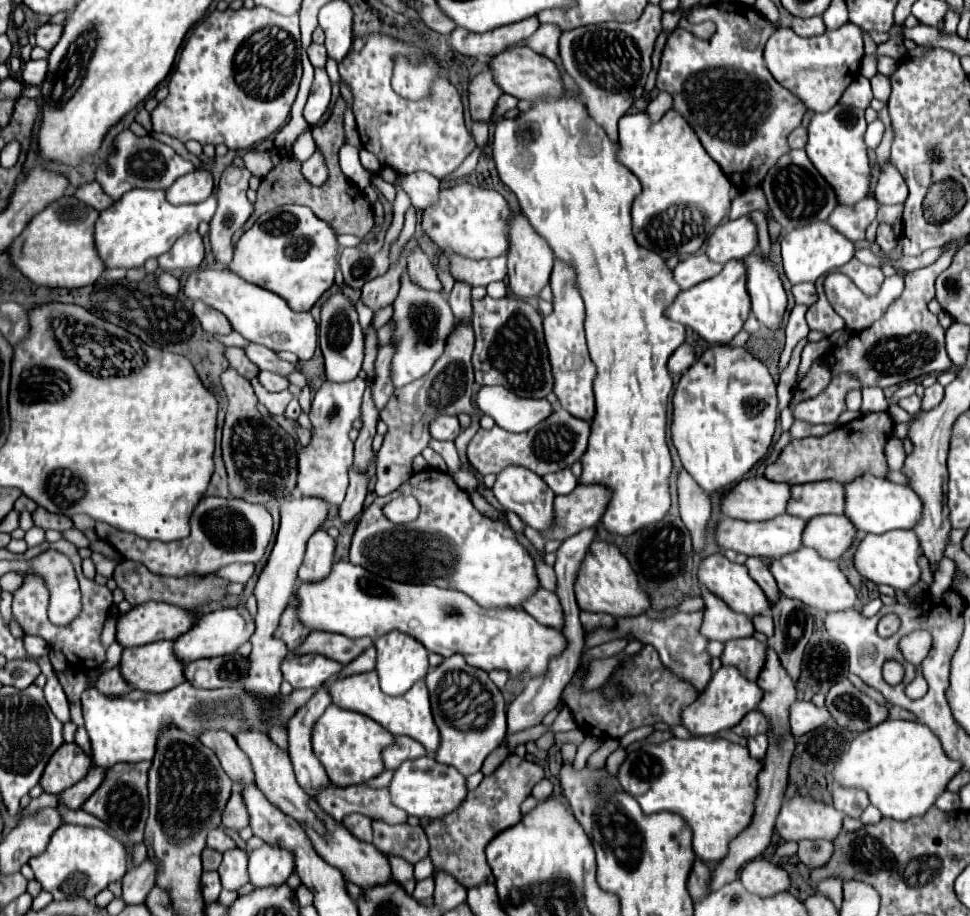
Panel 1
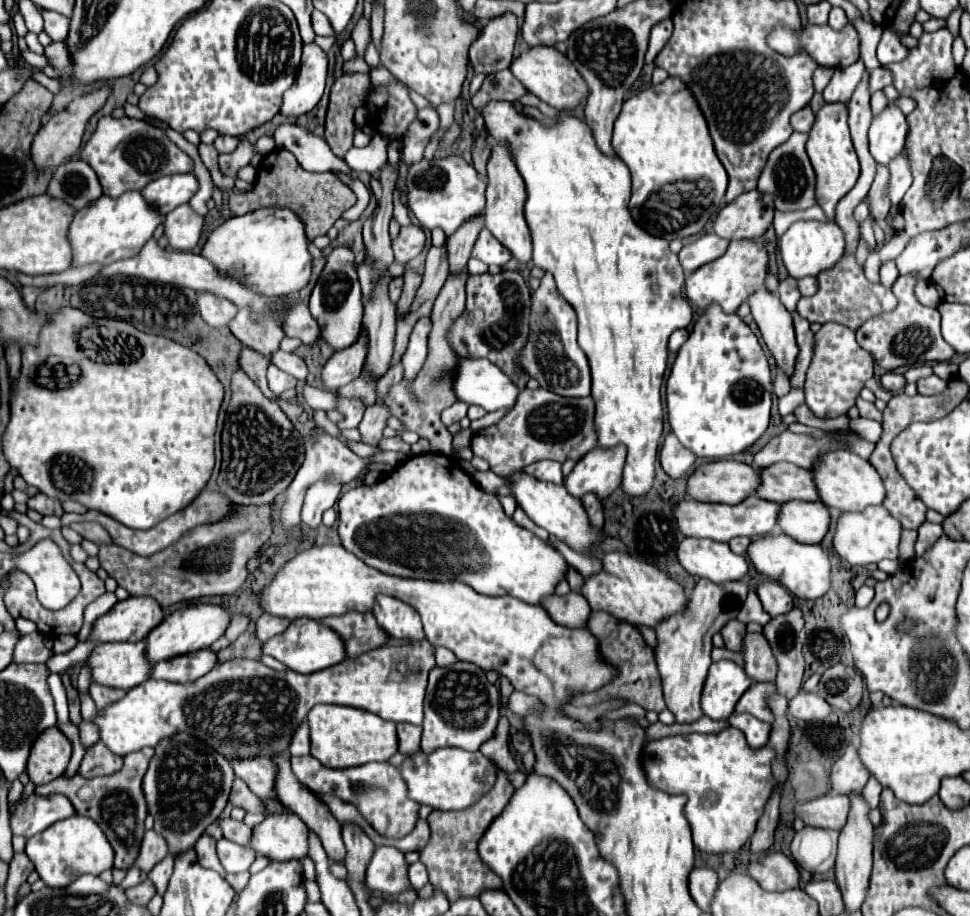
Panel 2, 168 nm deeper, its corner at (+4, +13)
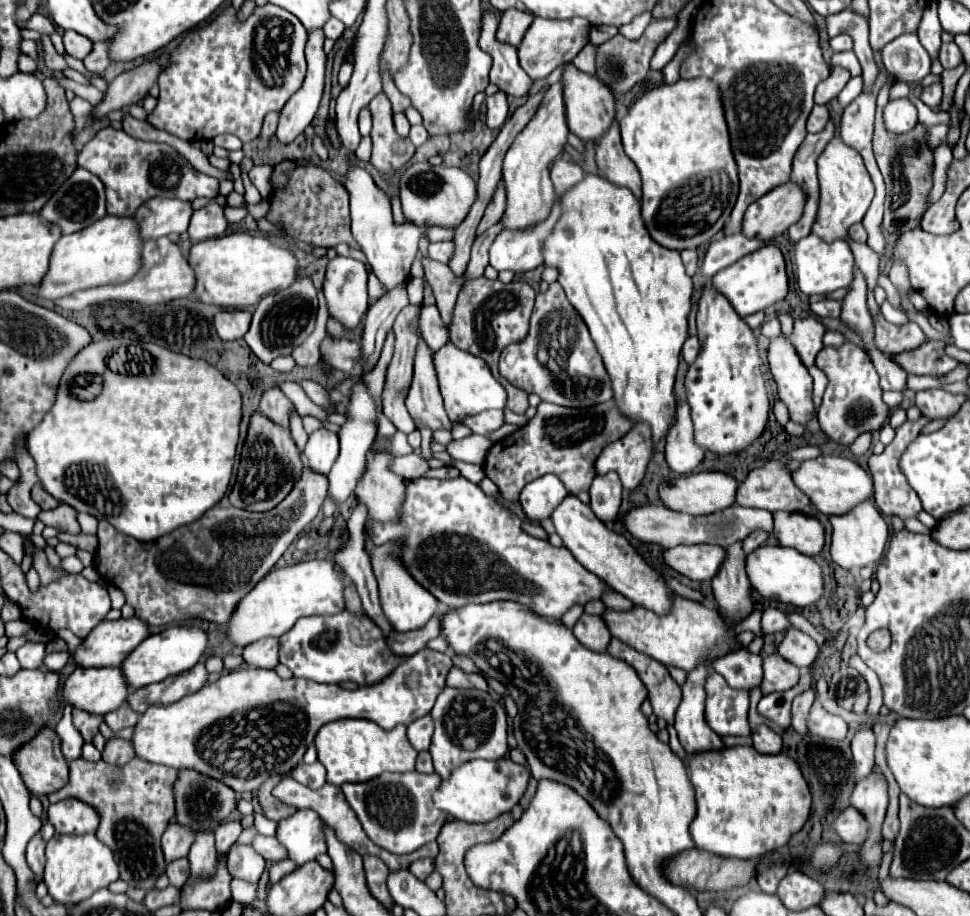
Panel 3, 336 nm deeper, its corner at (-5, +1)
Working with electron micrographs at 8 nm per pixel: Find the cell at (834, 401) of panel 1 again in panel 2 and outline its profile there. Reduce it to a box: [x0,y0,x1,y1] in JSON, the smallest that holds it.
[805,323,873,417]

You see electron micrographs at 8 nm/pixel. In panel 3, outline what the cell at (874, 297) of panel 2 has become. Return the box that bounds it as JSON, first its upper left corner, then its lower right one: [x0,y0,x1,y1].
[874,317,928,355]

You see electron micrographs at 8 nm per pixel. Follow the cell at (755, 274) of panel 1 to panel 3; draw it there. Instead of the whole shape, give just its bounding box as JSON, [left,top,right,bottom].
[768,335,814,425]

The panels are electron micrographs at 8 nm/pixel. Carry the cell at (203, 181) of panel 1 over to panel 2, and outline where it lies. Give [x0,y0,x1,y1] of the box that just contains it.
[141,173,199,215]

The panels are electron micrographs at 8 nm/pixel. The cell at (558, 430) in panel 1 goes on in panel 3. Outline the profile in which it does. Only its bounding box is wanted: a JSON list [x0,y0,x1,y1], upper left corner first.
[484,399,630,501]

